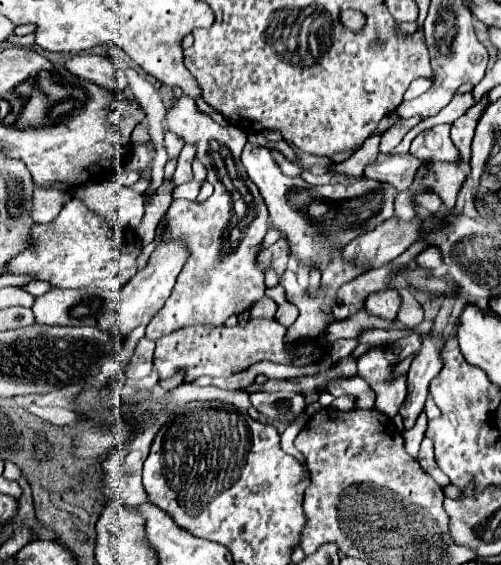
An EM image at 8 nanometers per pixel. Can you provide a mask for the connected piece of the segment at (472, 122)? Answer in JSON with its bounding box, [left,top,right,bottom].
[450,103,482,161]

